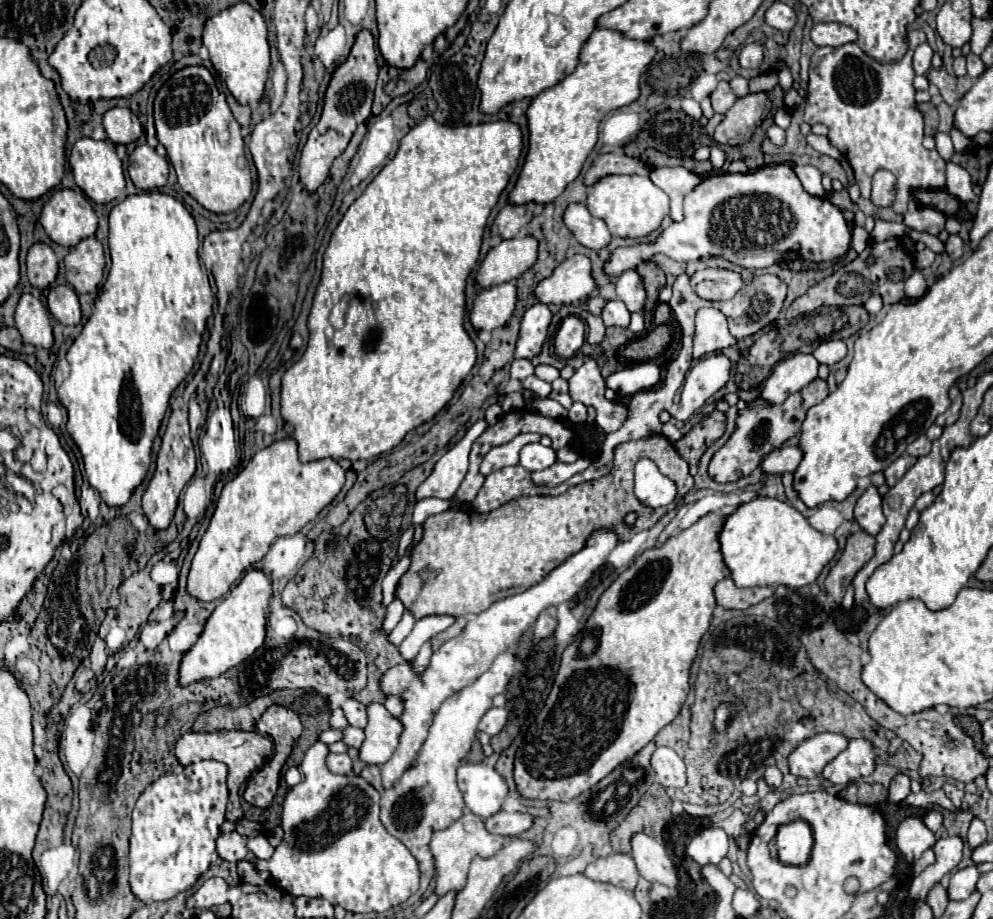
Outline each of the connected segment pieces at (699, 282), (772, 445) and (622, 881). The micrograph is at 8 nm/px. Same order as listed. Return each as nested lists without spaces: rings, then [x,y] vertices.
[[[706,268],[696,272],[692,278],[694,292],[704,300],[730,300],[742,286],[742,276],[724,268]]]
[[[822,378],[812,380],[808,386],[804,386],[800,392],[790,394],[782,404],[770,404],[762,398],[756,398],[746,404],[744,410],[738,410],[736,428],[728,442],[712,456],[708,464],[708,476],[714,482],[726,484],[726,482],[738,482],[740,478],[748,476],[752,470],[756,470],[766,454],[780,448],[786,440],[796,436],[800,432],[800,424],[806,416],[806,410],[812,404],[818,404],[828,396],[828,384]]]
[[[616,852],[588,864],[584,874],[590,880],[608,882],[608,884],[620,886],[624,890],[634,890],[638,878],[640,878],[640,874],[636,870],[636,864],[630,858],[630,854],[616,854]]]

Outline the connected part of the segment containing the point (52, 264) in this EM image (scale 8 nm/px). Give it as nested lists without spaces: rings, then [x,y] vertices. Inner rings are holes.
[[[36,242],[30,246],[28,256],[26,256],[26,266],[28,266],[30,284],[36,288],[42,288],[42,290],[48,288],[58,274],[56,254],[44,242]]]

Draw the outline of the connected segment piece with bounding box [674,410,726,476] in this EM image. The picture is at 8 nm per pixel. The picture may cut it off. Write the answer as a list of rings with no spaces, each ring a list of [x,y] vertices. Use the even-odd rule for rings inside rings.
[[[714,410],[714,414],[710,414],[704,422],[696,424],[686,436],[682,436],[678,442],[674,442],[674,448],[678,450],[678,454],[690,464],[692,476],[696,474],[700,456],[712,442],[716,442],[724,434],[724,428],[726,428],[724,414]]]

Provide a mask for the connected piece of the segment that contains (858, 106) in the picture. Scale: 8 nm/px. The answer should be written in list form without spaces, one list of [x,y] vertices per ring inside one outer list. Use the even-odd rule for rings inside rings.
[[[910,30],[906,56],[892,64],[880,64],[868,58],[854,42],[838,48],[818,48],[810,62],[804,122],[828,126],[828,140],[848,158],[864,198],[870,196],[874,172],[880,168],[890,170],[898,178],[898,194],[894,200],[896,214],[906,212],[916,188],[942,188],[946,184],[946,162],[936,150],[922,146],[924,118],[914,100],[912,54],[922,42],[926,42],[926,34],[922,30]]]

